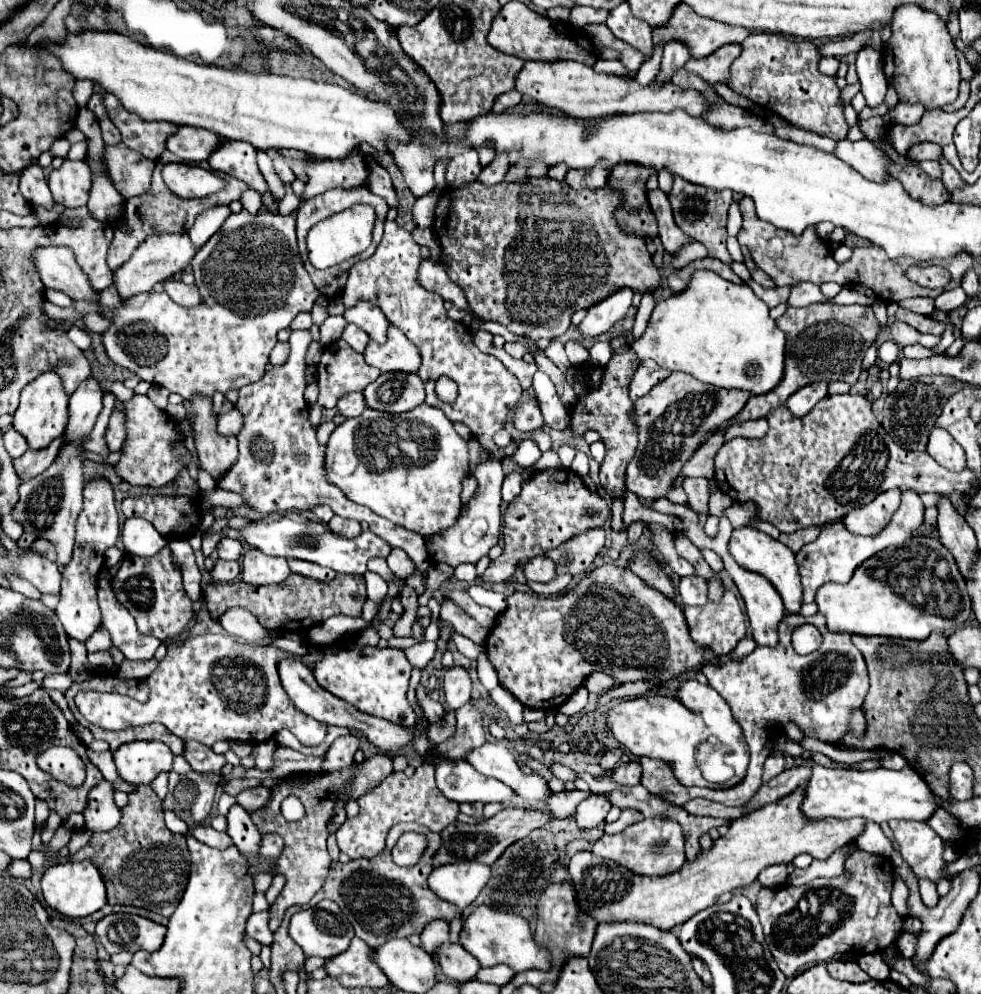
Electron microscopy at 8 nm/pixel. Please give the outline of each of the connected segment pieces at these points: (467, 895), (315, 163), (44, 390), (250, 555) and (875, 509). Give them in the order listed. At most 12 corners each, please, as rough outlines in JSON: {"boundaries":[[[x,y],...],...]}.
{"boundaries":[[[477,861],[436,867],[428,885],[460,915],[450,941],[462,929],[462,911],[478,897],[490,867]],[[360,153],[342,161],[304,159],[304,199],[366,185]],[[56,373],[22,389],[12,427],[30,449],[46,449],[68,423]],[[260,549],[242,557],[242,581],[250,585],[280,583],[288,575],[282,557]],[[888,490],[842,521],[854,535],[876,535],[900,505]]]}

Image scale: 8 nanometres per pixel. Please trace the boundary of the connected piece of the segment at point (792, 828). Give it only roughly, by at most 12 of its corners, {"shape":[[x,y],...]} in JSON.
{"shape":[[804,789],[730,823],[666,877],[592,851],[568,871],[598,923],[672,931],[726,891],[856,841],[862,819],[802,817]]}

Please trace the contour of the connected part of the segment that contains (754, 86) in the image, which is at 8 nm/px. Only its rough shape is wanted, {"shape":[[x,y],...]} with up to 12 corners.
{"shape":[[752,33],[730,87],[794,127],[846,139],[812,41]]}

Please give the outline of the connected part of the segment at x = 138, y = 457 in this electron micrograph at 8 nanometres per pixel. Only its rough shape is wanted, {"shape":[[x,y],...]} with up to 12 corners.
{"shape":[[148,395],[126,407],[116,473],[162,487],[182,465],[174,421]]}

